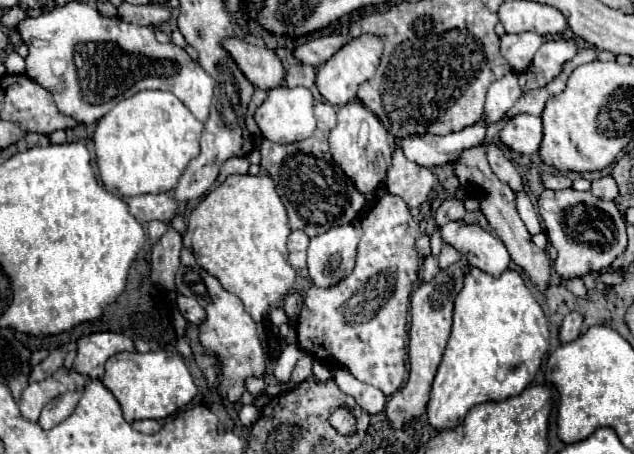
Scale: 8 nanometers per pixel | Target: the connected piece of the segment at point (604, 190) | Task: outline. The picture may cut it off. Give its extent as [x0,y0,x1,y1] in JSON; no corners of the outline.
[591,177,617,199]

